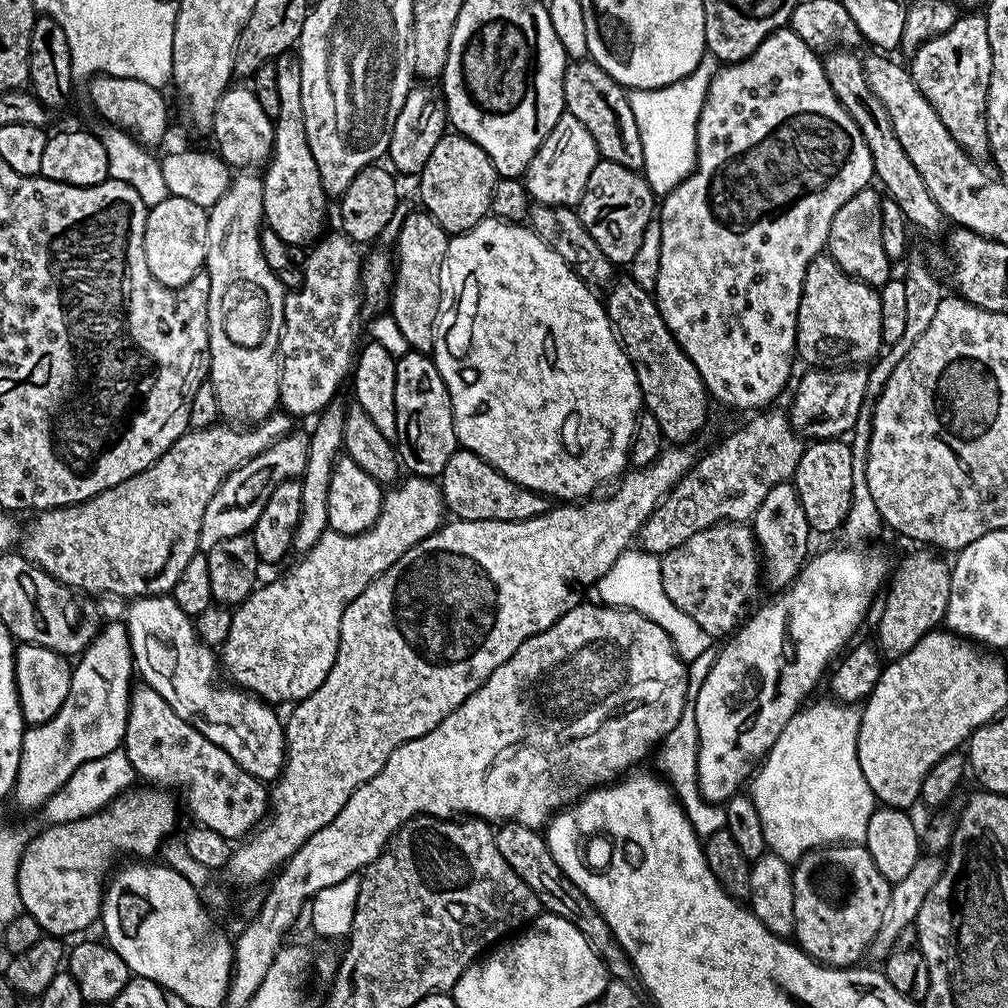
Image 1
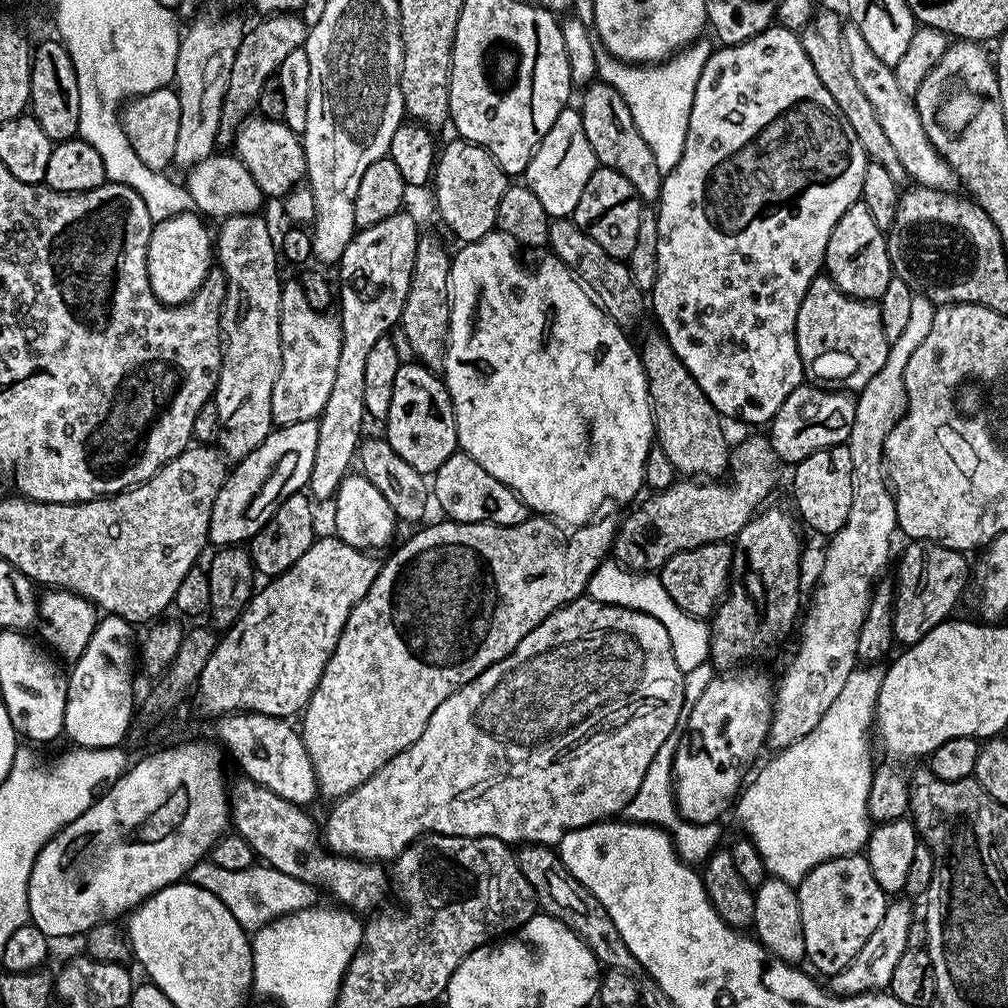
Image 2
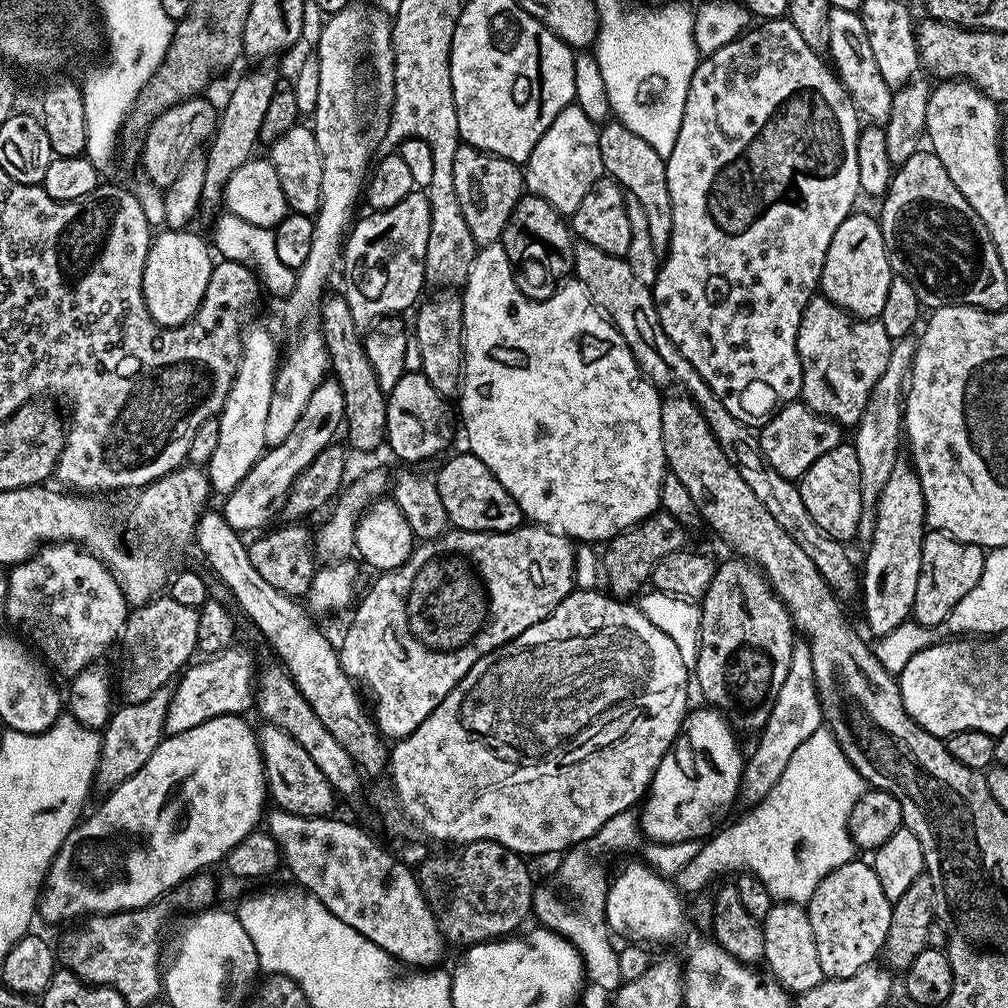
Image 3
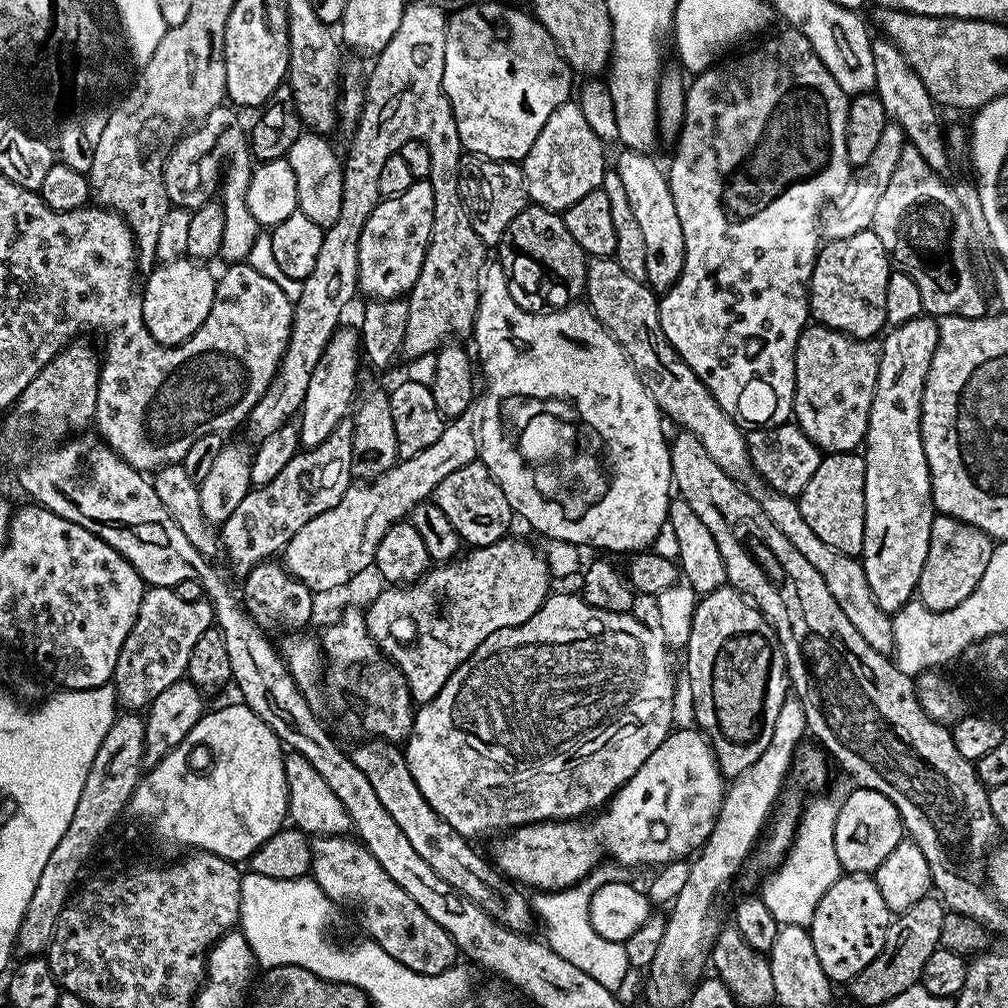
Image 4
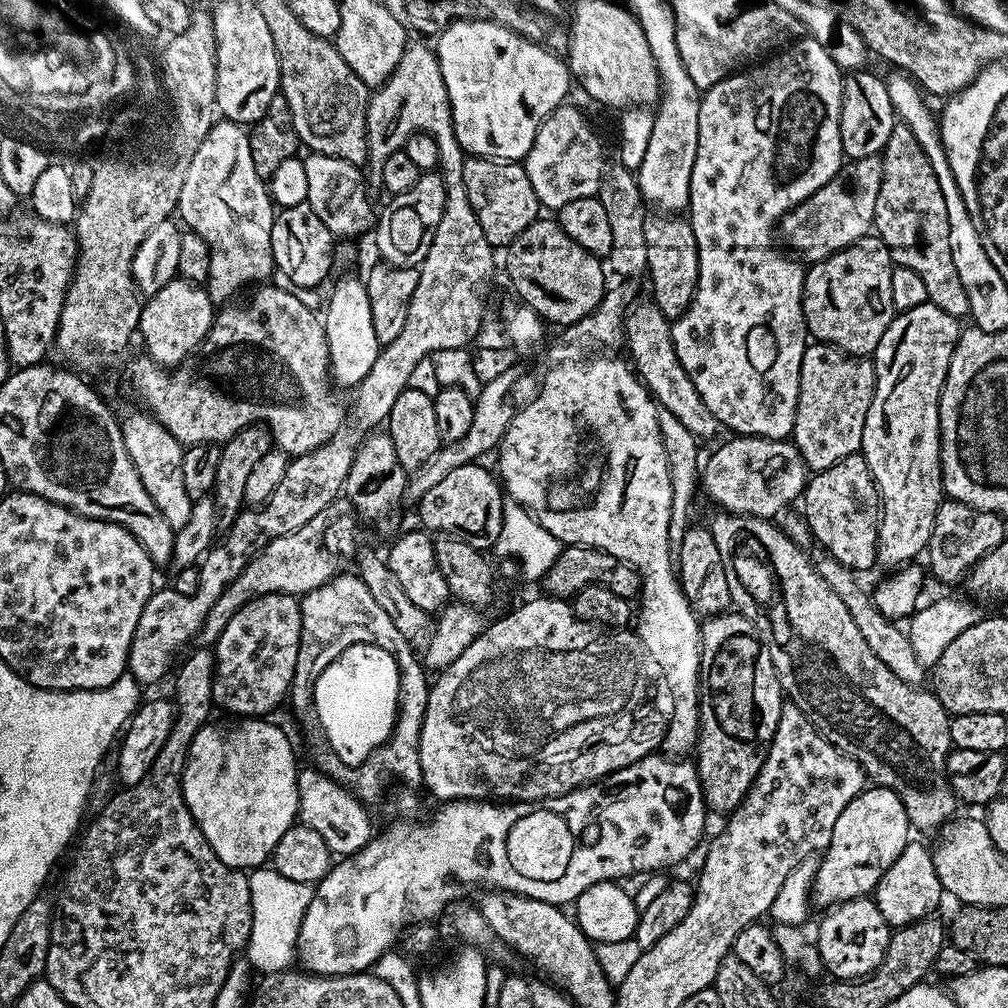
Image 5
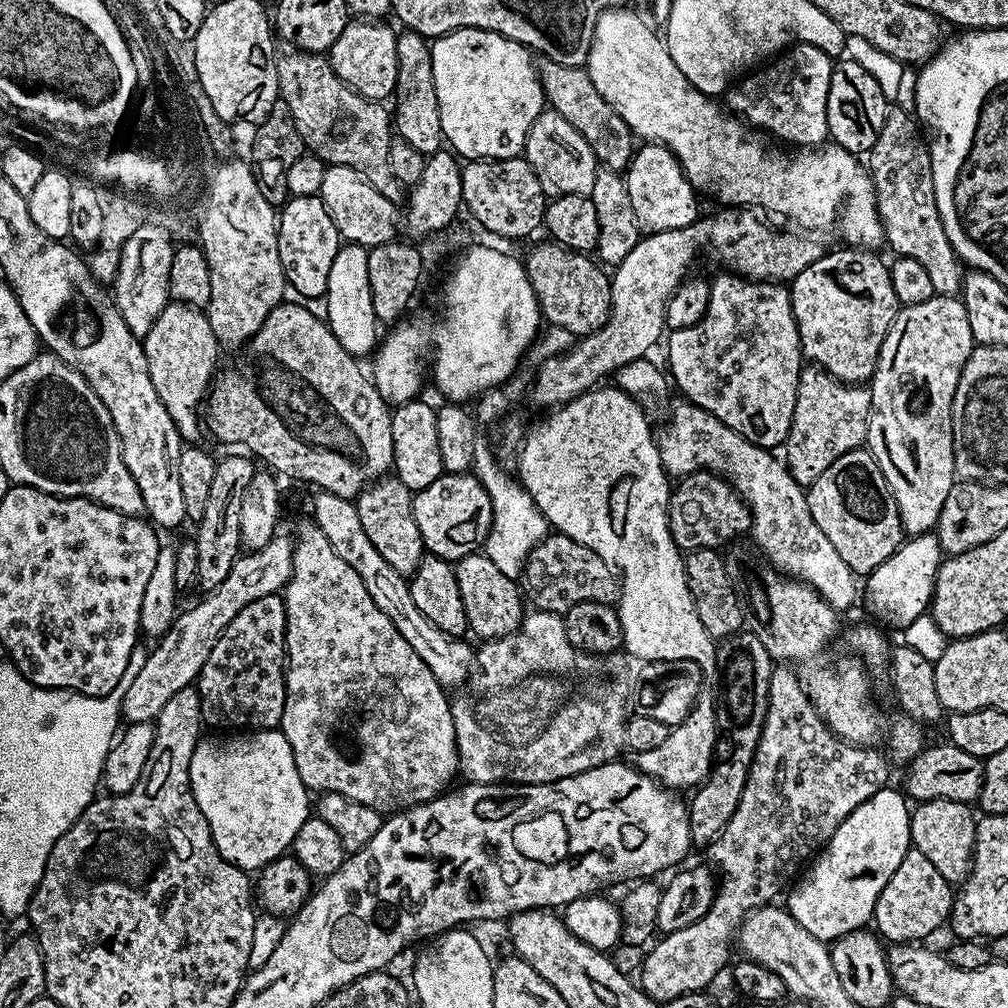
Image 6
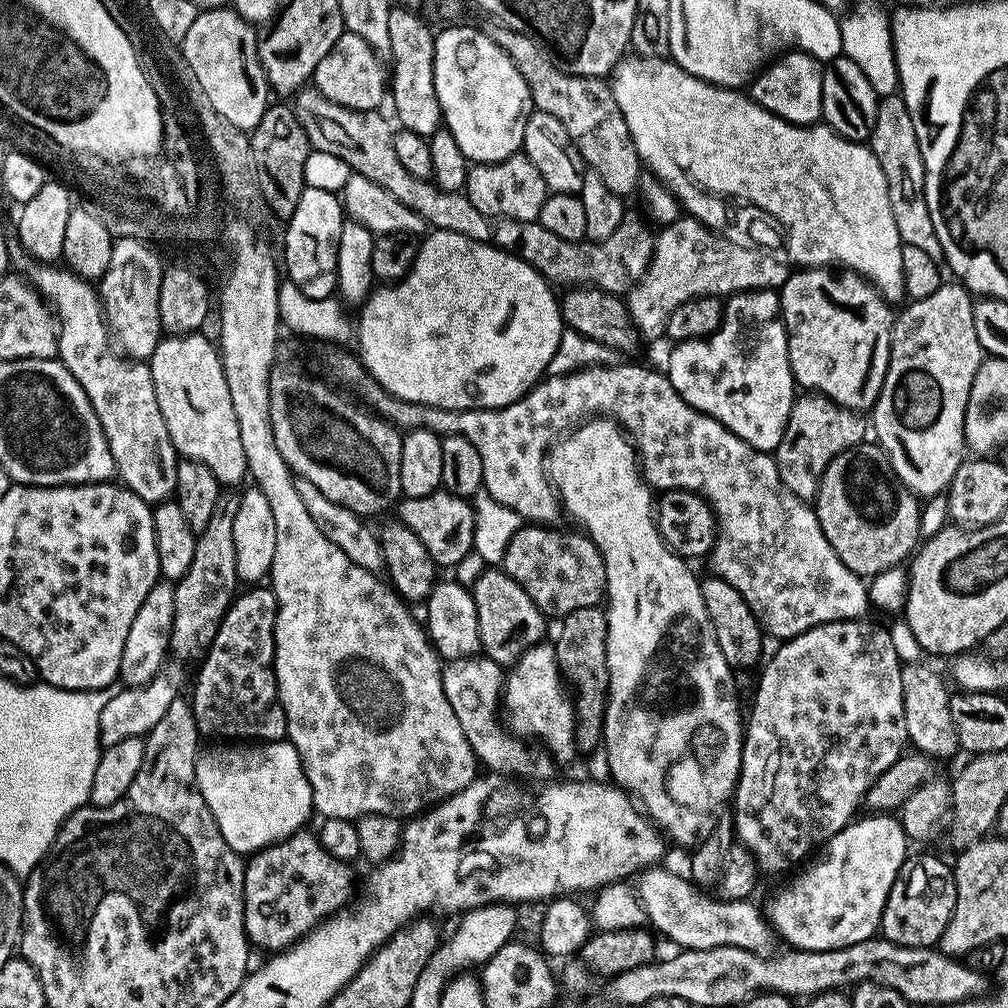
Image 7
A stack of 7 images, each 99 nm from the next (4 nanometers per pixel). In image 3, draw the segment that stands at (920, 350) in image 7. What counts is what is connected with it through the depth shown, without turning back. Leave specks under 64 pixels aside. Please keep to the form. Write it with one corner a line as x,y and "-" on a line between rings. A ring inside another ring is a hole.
898,462
890,470
890,478
882,486
874,505
872,534
867,541
868,553
864,556
864,574
859,577
859,591
864,594
864,620
879,638
909,623
914,606
914,593
918,590
924,522
924,499
916,469

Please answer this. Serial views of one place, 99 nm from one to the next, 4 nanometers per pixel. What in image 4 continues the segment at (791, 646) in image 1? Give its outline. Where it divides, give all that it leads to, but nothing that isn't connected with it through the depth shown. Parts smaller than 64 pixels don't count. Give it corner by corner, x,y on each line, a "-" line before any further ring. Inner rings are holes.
692,726
679,728
668,733
662,746
658,746
658,750
654,750
654,754
650,754
650,758
646,758
642,766
638,766
638,774
625,782
591,818
543,820
540,824
524,824
511,834
497,839
500,841
492,852
493,857
491,856
495,867
517,885
529,884
532,890
554,892
579,884
605,858
611,858
615,863
625,866
663,866
672,860
683,860
699,852
714,830
718,810
724,801
726,778
720,773
716,756
703,732

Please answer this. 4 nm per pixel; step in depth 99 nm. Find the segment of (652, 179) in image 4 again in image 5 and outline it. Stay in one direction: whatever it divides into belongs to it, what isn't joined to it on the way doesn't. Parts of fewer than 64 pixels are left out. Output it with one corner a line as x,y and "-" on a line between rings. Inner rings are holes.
676,214
652,215
649,215
644,222
646,262
648,263
646,276
652,279
650,300
671,322
677,320
686,311
696,293
698,248
694,242
694,230
687,219

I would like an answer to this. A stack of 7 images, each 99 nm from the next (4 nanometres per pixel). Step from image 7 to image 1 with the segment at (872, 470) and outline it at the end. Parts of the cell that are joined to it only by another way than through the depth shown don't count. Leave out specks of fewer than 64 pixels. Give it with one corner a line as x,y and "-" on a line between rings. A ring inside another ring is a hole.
837,438
835,440
817,440
809,443
804,449
802,458
798,462
798,470
794,477
794,483
796,485
796,493
798,498
802,502
802,510
806,510
806,522
812,527
813,533
820,534
820,532
832,532
843,525
844,520
848,517
848,511
852,505
852,446
847,439

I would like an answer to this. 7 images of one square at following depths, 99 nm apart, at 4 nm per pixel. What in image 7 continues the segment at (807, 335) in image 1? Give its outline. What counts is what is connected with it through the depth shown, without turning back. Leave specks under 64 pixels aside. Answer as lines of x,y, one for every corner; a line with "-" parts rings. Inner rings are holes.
800,394
793,399
792,409
788,415
788,425
782,434
782,442
778,442
774,459
778,466
778,474
781,482
794,494
799,500
805,502
815,501
816,492
820,489
820,479
830,462
838,454
842,454
846,449
853,448
854,445
861,443
865,439
864,435
869,435
870,424
861,413
850,410
838,402
834,402
828,396
819,394

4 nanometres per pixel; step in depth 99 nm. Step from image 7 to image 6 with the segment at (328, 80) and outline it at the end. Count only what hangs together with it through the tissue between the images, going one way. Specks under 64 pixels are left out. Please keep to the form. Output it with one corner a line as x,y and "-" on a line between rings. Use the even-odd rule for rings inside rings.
367,18
353,19
338,34
330,49
330,63
334,74
367,100
384,102
396,91
398,54
396,53
397,33
391,32
384,22
373,22

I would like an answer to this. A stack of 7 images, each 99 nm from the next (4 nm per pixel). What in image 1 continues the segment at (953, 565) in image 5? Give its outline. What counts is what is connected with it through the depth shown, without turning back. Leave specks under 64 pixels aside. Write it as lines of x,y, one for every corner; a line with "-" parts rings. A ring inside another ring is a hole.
932,550
916,551
920,552
910,553
897,568
895,565
883,597
884,609
876,624
874,640
881,653
888,658
906,654
927,632
933,631
943,621
946,602
950,600
952,570
949,561
944,561
943,555

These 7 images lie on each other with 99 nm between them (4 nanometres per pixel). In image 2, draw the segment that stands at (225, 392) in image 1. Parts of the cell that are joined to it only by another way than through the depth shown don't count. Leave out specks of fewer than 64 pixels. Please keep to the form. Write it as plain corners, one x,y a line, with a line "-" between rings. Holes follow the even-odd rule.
260,214
230,216
214,236
218,267
228,278
224,306
220,309
220,331
224,361
216,383
214,403
218,406
221,433
219,447
229,461
239,462
273,430
270,394
280,369
280,276
276,273
278,248

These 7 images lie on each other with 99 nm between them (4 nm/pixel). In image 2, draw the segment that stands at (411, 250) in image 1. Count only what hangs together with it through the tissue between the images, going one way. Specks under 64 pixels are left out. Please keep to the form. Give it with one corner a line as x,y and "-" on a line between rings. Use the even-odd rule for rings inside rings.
421,235
399,327
406,332
415,359
437,374
443,373
444,355
448,349
448,323
452,313
452,290
448,275
451,269
450,252
444,249
443,242
436,236

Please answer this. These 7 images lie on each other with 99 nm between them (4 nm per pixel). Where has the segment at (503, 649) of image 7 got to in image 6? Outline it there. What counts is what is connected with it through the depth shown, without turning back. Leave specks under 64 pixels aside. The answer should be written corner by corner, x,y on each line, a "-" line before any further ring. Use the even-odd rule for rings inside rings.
482,552
464,556
455,563
454,570
471,635
481,636
479,639
487,642
517,632
526,615
526,600
516,580
507,578

